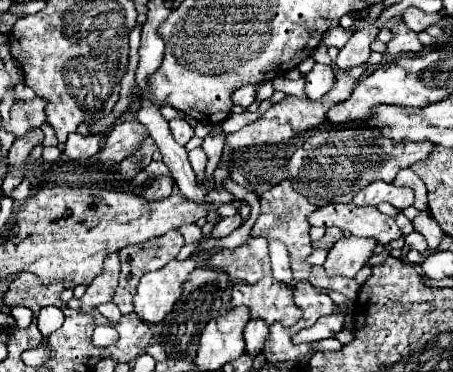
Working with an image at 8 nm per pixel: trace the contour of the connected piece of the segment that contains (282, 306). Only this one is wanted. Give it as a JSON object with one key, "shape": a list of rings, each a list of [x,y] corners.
{"shape":[[[272,275],[262,277],[254,285],[234,283],[230,305],[248,305],[252,319],[264,319],[268,325],[280,321],[290,327],[302,319],[302,311],[294,303],[292,287],[272,279]]]}

